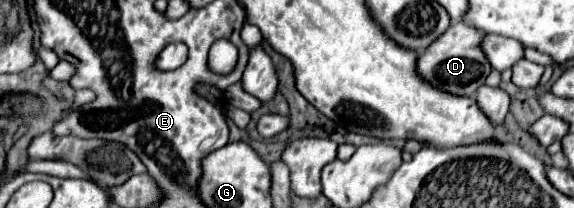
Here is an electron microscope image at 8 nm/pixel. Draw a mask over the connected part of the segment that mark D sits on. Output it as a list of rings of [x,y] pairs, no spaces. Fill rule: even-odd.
[[[458,22],[452,24],[440,38],[436,38],[436,44],[430,44],[416,62],[416,72],[420,74],[422,80],[432,84],[434,88],[442,88],[442,92],[448,92],[452,96],[468,96],[474,98],[476,90],[484,84],[486,76],[490,74],[490,64],[480,50],[480,40],[484,32]]]

